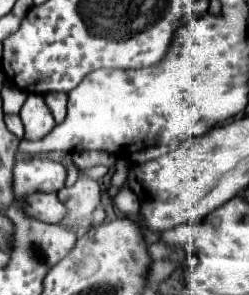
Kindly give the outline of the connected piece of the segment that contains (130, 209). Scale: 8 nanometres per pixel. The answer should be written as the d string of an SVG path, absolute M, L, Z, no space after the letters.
M121 187L119 195L113 199L113 203L115 203L117 211L121 215L125 215L125 217L135 217L137 211L139 211L139 199L137 199L137 195L133 191L129 191L127 187Z

